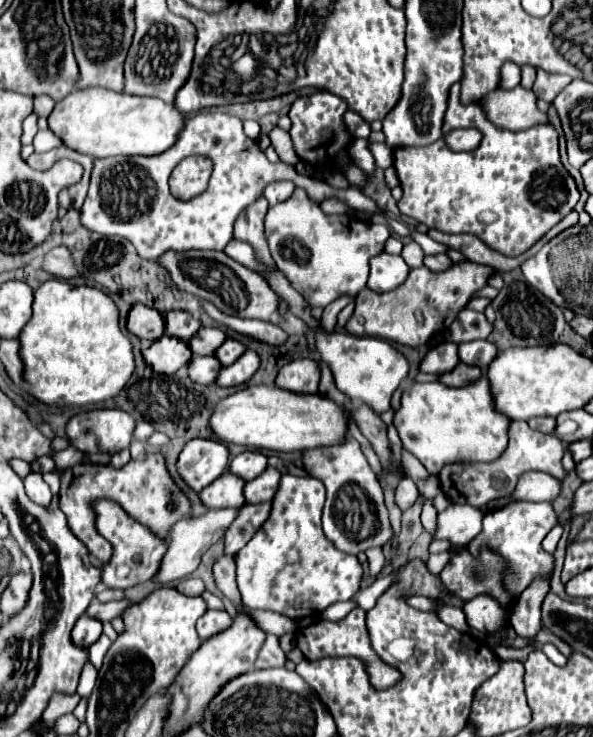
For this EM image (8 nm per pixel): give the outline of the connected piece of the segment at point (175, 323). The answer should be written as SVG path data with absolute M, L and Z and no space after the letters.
M169 311L165 315L165 331L167 331L167 335L175 335L181 341L189 341L197 333L199 327L201 327L201 323L193 315L189 315L185 311Z

